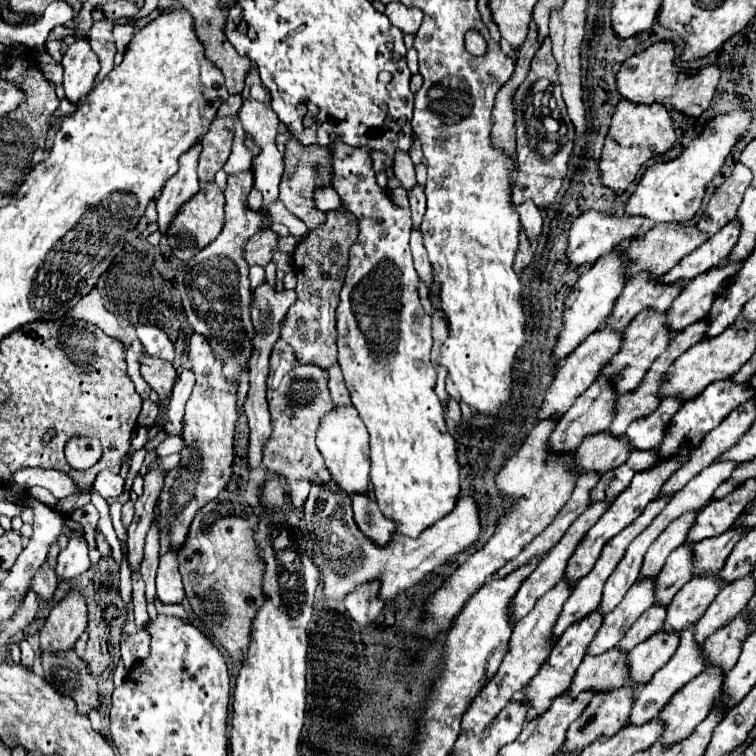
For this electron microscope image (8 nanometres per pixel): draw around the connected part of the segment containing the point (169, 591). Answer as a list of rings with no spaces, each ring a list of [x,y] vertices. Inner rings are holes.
[[[170,552],[160,556],[156,588],[162,604],[180,604],[186,598],[186,590],[182,586],[182,576],[178,570],[178,560]]]

